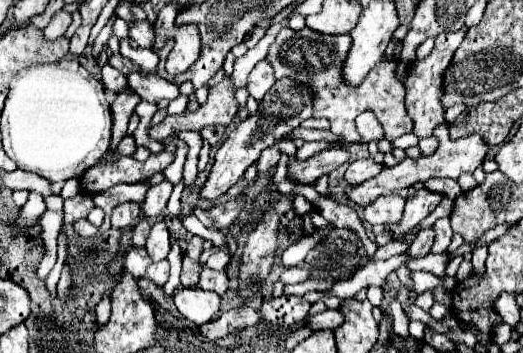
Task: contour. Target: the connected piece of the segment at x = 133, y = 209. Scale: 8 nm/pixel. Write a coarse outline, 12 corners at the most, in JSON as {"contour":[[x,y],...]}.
{"contour":[[132,201],[114,207],[114,229],[124,229],[138,217],[140,205]]}

